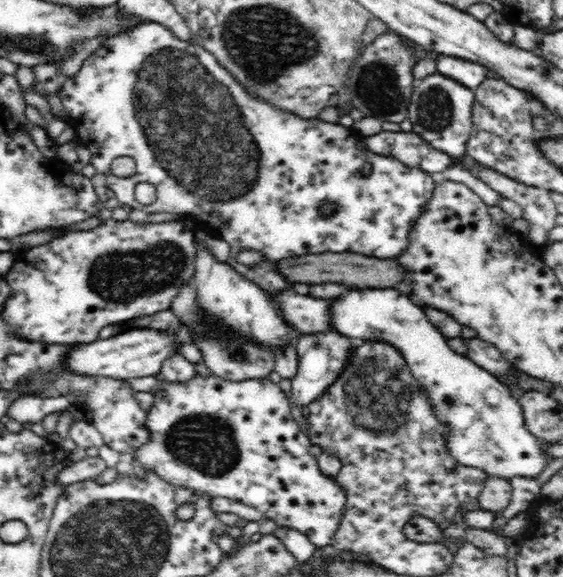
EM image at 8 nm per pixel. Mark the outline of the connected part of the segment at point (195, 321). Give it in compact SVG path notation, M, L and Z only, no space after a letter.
M191 280L179 287L179 295L175 295L169 310L177 316L183 324L187 324L195 332L195 345L203 354L203 361L212 373L223 379L241 382L245 379L263 379L275 369L275 356L269 347L263 347L258 343L248 341L246 337L226 329L218 321L210 319L206 313L202 313L198 307L198 296L194 287L190 285Z

